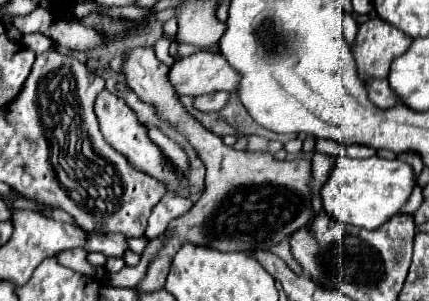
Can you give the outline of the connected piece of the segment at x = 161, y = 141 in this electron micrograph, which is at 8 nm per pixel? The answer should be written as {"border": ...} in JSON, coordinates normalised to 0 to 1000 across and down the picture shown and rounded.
{"border":[[[343,422],[343,442],[347,442],[352,468],[366,475],[366,482],[375,488],[375,502],[417,555],[417,568],[422,568],[427,581],[441,581],[441,548],[436,548],[436,515],[431,515],[431,502],[427,502],[408,468],[399,468],[399,462],[385,455],[375,435],[366,435],[361,422]]]}

